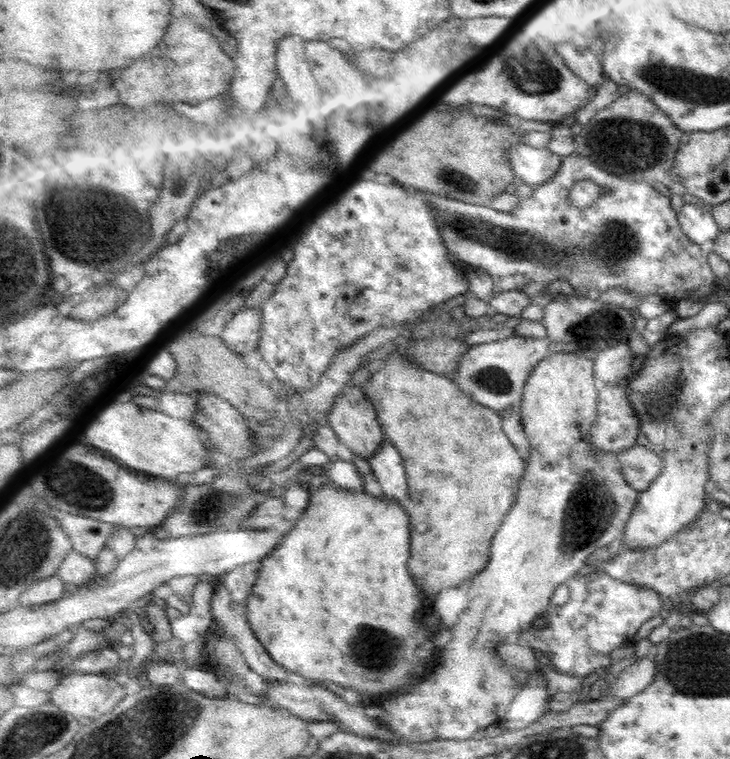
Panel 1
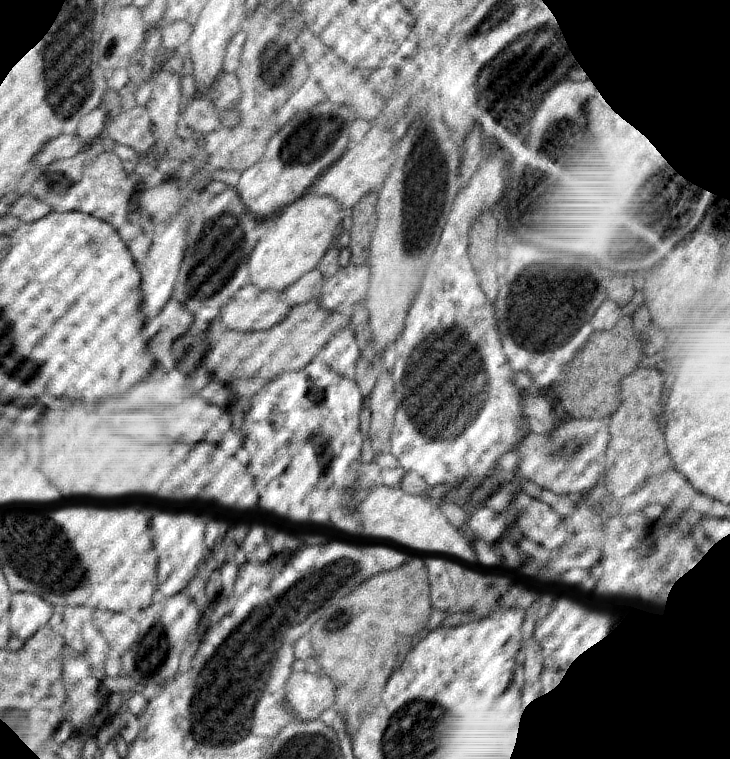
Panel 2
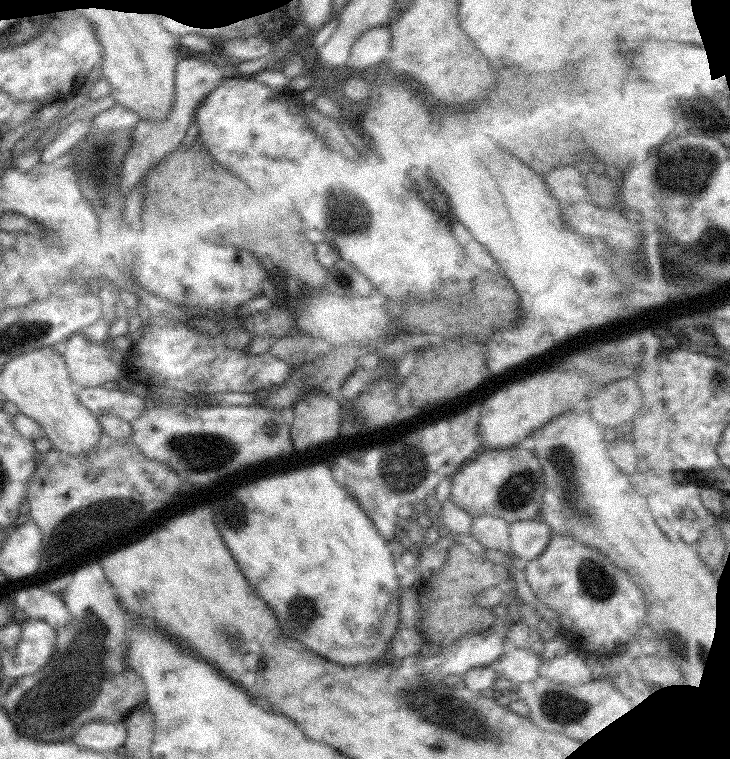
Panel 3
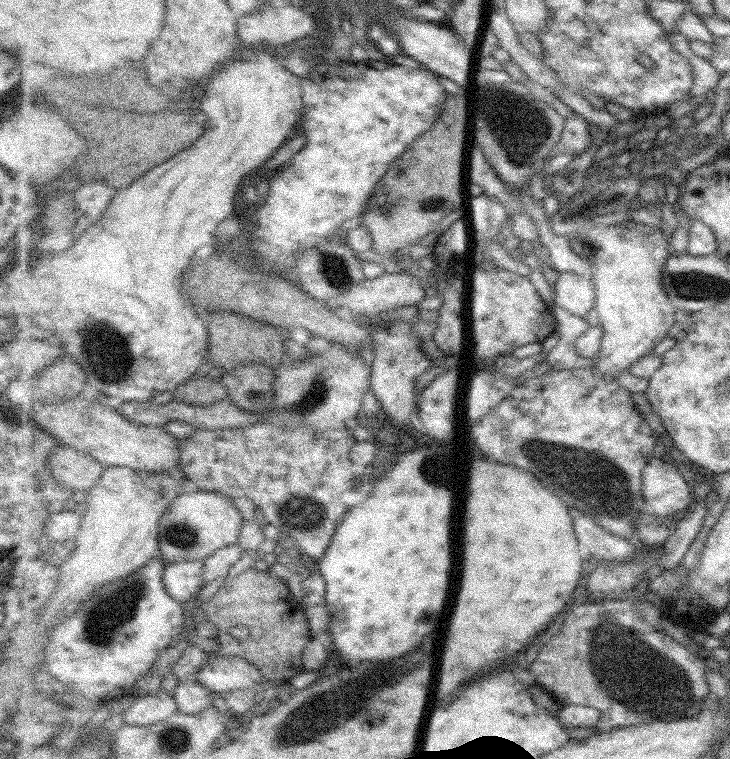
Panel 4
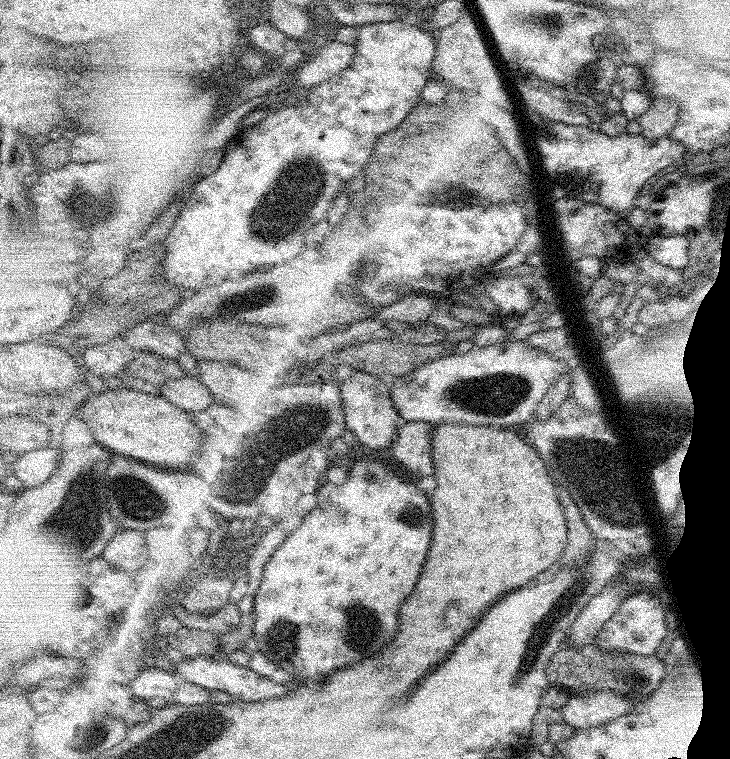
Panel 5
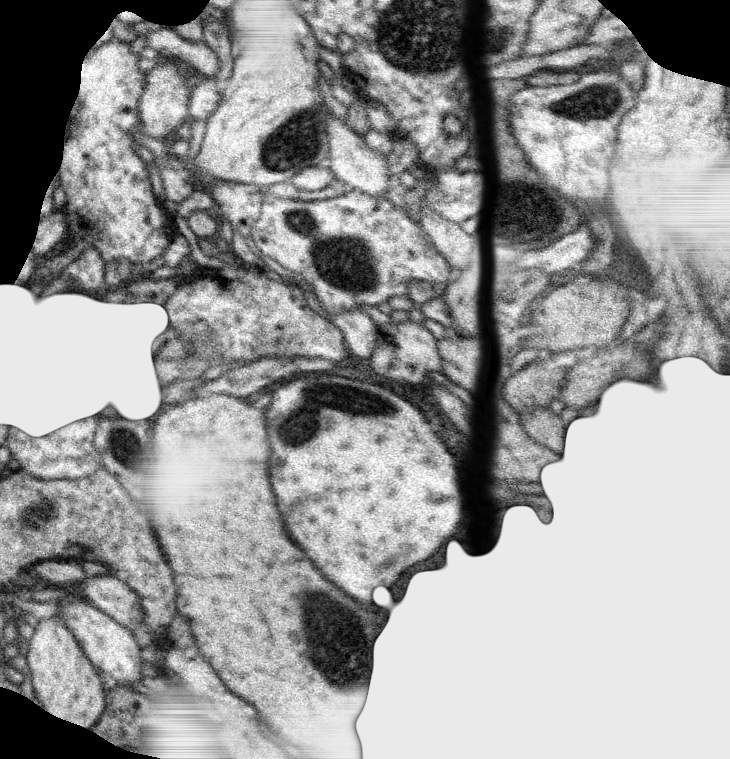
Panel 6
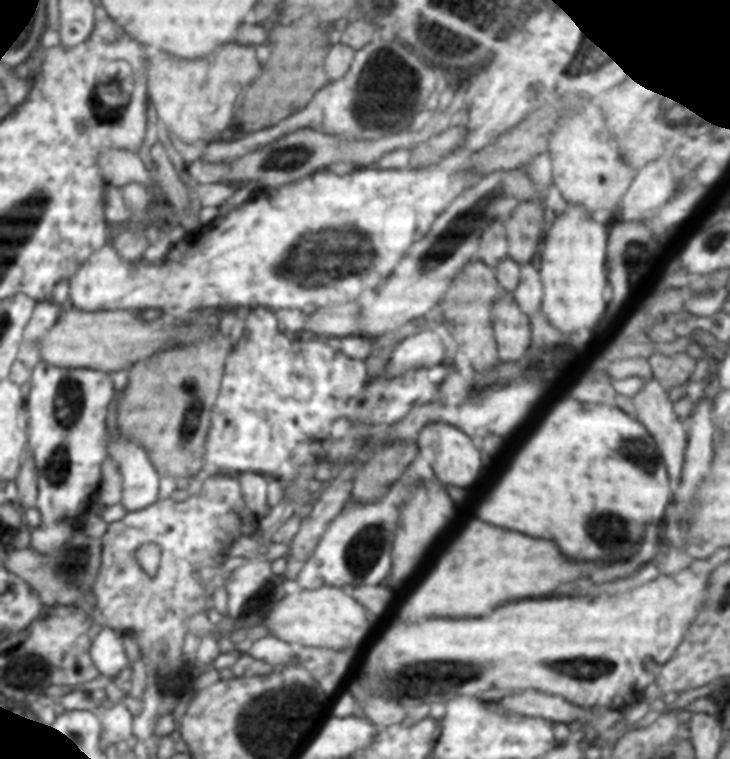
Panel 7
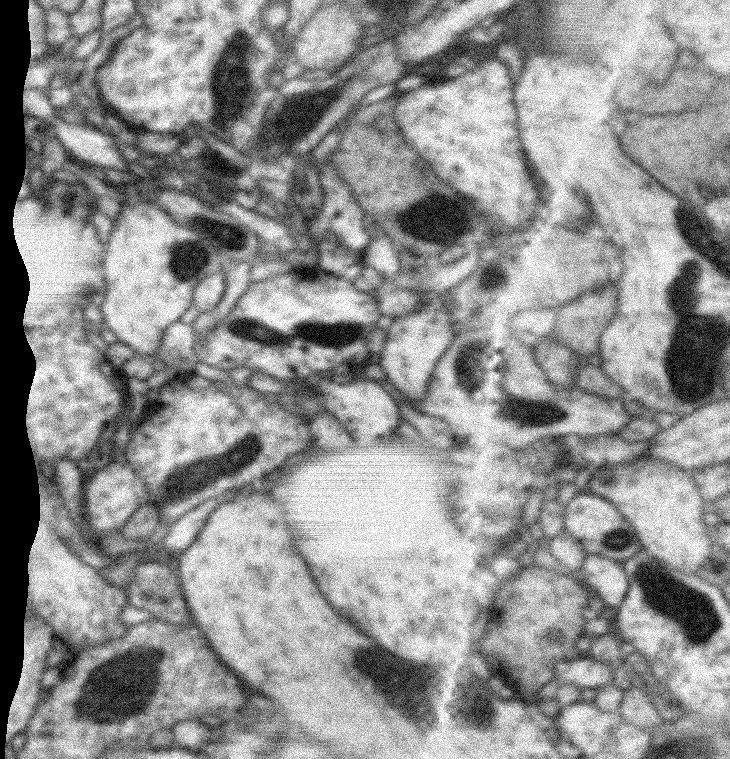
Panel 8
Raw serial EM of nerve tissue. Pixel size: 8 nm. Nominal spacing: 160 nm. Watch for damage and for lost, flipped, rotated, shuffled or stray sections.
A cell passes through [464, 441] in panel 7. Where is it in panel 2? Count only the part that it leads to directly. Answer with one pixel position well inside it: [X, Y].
[193, 418]

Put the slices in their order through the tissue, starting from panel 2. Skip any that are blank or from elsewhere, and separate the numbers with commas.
2, 1, 7, 5, 3, 4, 8, 6

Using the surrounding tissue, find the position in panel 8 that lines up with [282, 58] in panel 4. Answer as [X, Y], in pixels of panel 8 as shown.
[538, 83]

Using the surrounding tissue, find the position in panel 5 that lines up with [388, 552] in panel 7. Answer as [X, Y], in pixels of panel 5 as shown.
[499, 418]

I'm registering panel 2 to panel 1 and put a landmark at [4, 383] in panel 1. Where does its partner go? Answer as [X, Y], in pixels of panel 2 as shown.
[472, 131]

